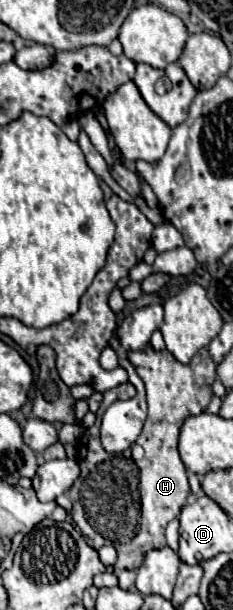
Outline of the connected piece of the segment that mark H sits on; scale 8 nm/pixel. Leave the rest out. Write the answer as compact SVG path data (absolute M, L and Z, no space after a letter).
M148 347L146 351L130 353L128 357L130 357L130 363L134 365L136 373L144 381L148 414L146 425L144 425L144 429L136 441L146 451L142 465L140 465L140 507L142 507L140 509L142 511L140 531L138 531L136 539L132 541L134 553L128 549L130 543L116 547L118 561L114 563L114 567L120 567L120 569L138 567L140 565L138 559L142 559L144 553L148 553L152 549L160 549L166 545L164 529L166 529L170 519L178 517L182 505L186 503L186 499L190 495L186 467L180 461L178 447L176 447L178 445L178 433L180 433L180 427L182 427L186 417L200 415L206 411L206 407L212 399L212 381L216 379L216 365L212 363L206 349L200 349L192 357L188 367L182 365L180 361L176 361L168 351L158 353L152 347Z

